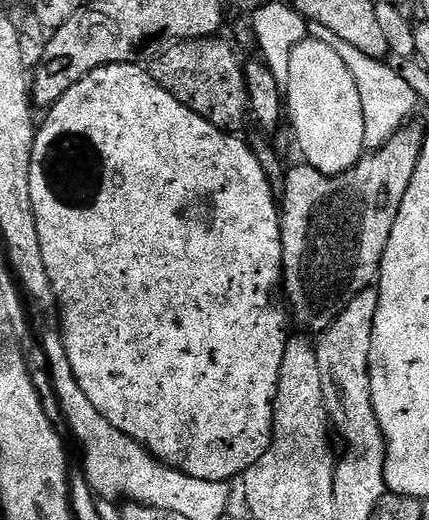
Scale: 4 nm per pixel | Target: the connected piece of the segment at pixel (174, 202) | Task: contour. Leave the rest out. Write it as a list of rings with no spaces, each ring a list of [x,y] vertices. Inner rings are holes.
[[[125,62],[125,63],[124,63],[124,64],[112,64],[112,65],[111,65],[111,66],[105,66],[105,67],[104,67],[104,68],[96,68],[96,72],[92,72],[92,73],[91,73],[91,74],[89,74],[89,75],[88,75],[88,76],[84,76],[84,80],[80,80],[80,81],[79,81],[79,82],[78,82],[78,83],[76,83],[76,84],[75,84],[75,85],[74,85],[74,86],[73,86],[73,87],[72,87],[72,88],[68,88],[68,92],[64,92],[64,96],[60,96],[60,100],[59,100],[59,101],[58,101],[58,103],[57,103],[57,104],[56,104],[56,105],[54,105],[54,106],[52,106],[52,107],[49,107],[49,110],[48,110],[48,113],[47,113],[47,114],[50,114],[50,115],[48,115],[48,116],[47,116],[47,118],[46,118],[46,119],[44,119],[44,120],[43,120],[43,122],[42,122],[42,119],[41,119],[41,122],[40,122],[40,125],[39,125],[39,126],[38,126],[38,127],[37,127],[37,130],[36,130],[36,133],[35,133],[35,135],[34,135],[34,147],[33,147],[33,148],[32,148],[32,168],[31,168],[31,169],[30,169],[30,183],[31,183],[31,184],[32,184],[32,208],[33,208],[33,209],[34,209],[34,215],[35,215],[35,216],[36,216],[36,232],[40,232],[40,252],[44,252],[44,266],[45,266],[45,267],[46,267],[46,268],[48,268],[48,278],[49,278],[49,279],[50,279],[50,280],[52,280],[52,288],[53,288],[53,289],[54,289],[54,297],[55,297],[55,299],[56,299],[56,310],[57,310],[57,313],[59,313],[59,312],[60,312],[60,313],[62,313],[62,322],[61,322],[61,321],[60,321],[60,329],[61,329],[61,331],[62,331],[62,339],[63,339],[63,340],[64,340],[64,352],[68,352],[68,361],[69,361],[69,362],[71,362],[71,364],[72,364],[72,372],[76,372],[76,380],[77,380],[77,381],[78,381],[78,383],[79,383],[79,384],[80,384],[80,388],[84,388],[84,396],[88,396],[88,400],[92,400],[92,404],[93,404],[93,406],[94,406],[94,407],[95,407],[95,408],[96,408],[96,409],[97,409],[97,410],[99,410],[99,411],[100,411],[100,416],[104,416],[104,420],[108,420],[108,424],[112,424],[112,428],[120,428],[120,432],[124,432],[124,436],[128,436],[128,437],[129,437],[129,438],[131,438],[131,439],[132,439],[132,440],[136,440],[136,441],[137,441],[137,442],[138,442],[138,443],[140,443],[140,445],[142,445],[142,446],[143,446],[143,448],[145,448],[145,450],[147,450],[147,451],[148,451],[148,453],[149,453],[149,454],[153,454],[153,455],[154,455],[154,457],[155,457],[155,458],[157,458],[157,459],[158,459],[158,461],[159,461],[159,462],[164,462],[164,463],[166,463],[166,465],[168,465],[168,466],[170,466],[170,467],[172,467],[172,469],[174,469],[174,470],[179,470],[179,471],[180,471],[180,472],[184,472],[184,473],[185,473],[185,474],[187,474],[187,475],[188,475],[188,476],[196,476],[196,480],[212,480],[212,481],[213,481],[213,482],[230,482],[230,481],[231,481],[231,480],[234,480],[234,477],[236,477],[236,476],[237,476],[237,474],[238,474],[238,477],[239,477],[239,476],[242,476],[242,475],[245,475],[245,473],[246,473],[246,471],[248,471],[248,470],[250,470],[250,469],[252,469],[252,467],[253,467],[253,466],[255,466],[255,465],[256,465],[256,463],[257,463],[257,462],[258,462],[258,461],[259,461],[259,460],[260,460],[260,456],[264,456],[264,452],[265,452],[265,451],[266,451],[266,449],[268,449],[268,448],[269,448],[269,446],[270,446],[270,438],[271,438],[271,437],[272,437],[272,436],[273,436],[273,434],[274,434],[274,398],[275,398],[275,397],[276,397],[276,395],[277,395],[277,394],[278,394],[278,381],[279,381],[279,380],[280,380],[280,368],[281,368],[281,367],[282,367],[282,361],[283,361],[283,360],[284,360],[284,352],[285,352],[285,351],[286,351],[286,343],[287,343],[287,341],[288,341],[288,333],[287,333],[287,334],[286,334],[286,318],[287,318],[287,322],[288,322],[288,314],[287,314],[287,311],[286,311],[286,310],[285,310],[285,309],[283,309],[283,310],[284,310],[284,311],[282,311],[282,310],[281,310],[281,308],[280,308],[280,307],[278,307],[278,306],[277,306],[277,304],[276,304],[276,303],[274,303],[274,293],[276,293],[276,292],[277,292],[277,290],[280,290],[280,287],[281,287],[281,286],[282,286],[282,285],[283,285],[283,282],[284,282],[284,279],[283,279],[283,276],[282,276],[282,220],[281,220],[281,217],[280,217],[280,206],[279,206],[279,203],[278,203],[278,202],[277,202],[277,201],[276,201],[276,190],[275,190],[275,187],[273,187],[273,186],[271,186],[271,184],[270,184],[270,178],[269,178],[269,177],[268,177],[268,176],[267,176],[267,175],[266,175],[266,173],[265,173],[265,172],[264,172],[264,168],[263,168],[263,167],[262,167],[262,165],[261,165],[261,164],[260,164],[260,160],[259,160],[259,159],[258,159],[258,157],[256,157],[256,155],[254,155],[254,148],[253,148],[253,145],[251,145],[251,143],[250,143],[250,142],[249,142],[249,141],[248,141],[248,142],[247,142],[247,143],[246,143],[246,142],[245,142],[245,140],[244,140],[244,139],[242,139],[242,136],[239,136],[239,135],[238,135],[238,134],[226,134],[226,133],[225,133],[225,132],[223,132],[223,130],[221,130],[221,129],[220,129],[220,128],[216,128],[216,127],[215,127],[215,126],[213,126],[213,125],[212,125],[212,124],[208,124],[208,120],[204,120],[204,119],[203,119],[203,118],[201,118],[201,117],[200,117],[200,116],[196,116],[196,112],[192,112],[192,111],[191,111],[191,110],[190,110],[190,109],[189,109],[189,108],[188,108],[188,107],[186,107],[186,106],[185,106],[185,105],[184,105],[184,104],[180,104],[180,100],[176,100],[176,96],[172,96],[172,95],[171,95],[171,94],[169,94],[169,93],[168,93],[168,91],[166,91],[166,90],[165,90],[165,89],[164,89],[164,88],[163,88],[163,86],[162,86],[162,85],[160,85],[160,83],[158,83],[158,81],[156,81],[156,79],[155,79],[155,78],[154,78],[154,77],[152,77],[152,75],[150,75],[150,72],[149,72],[149,69],[146,69],[146,68],[143,68],[143,67],[142,67],[142,66],[141,66],[141,65],[138,65],[138,64],[135,64],[135,63],[133,63],[133,62]]]

